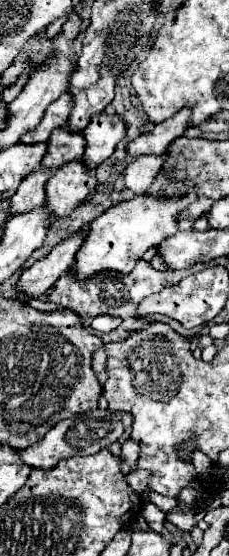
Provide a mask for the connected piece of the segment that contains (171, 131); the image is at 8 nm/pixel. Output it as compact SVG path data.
M189 107L181 109L177 115L173 115L171 119L155 125L153 129L141 133L137 139L133 139L127 145L127 153L131 157L137 155L165 155L167 147L173 143L173 139L185 135L187 127L187 119L189 119Z

